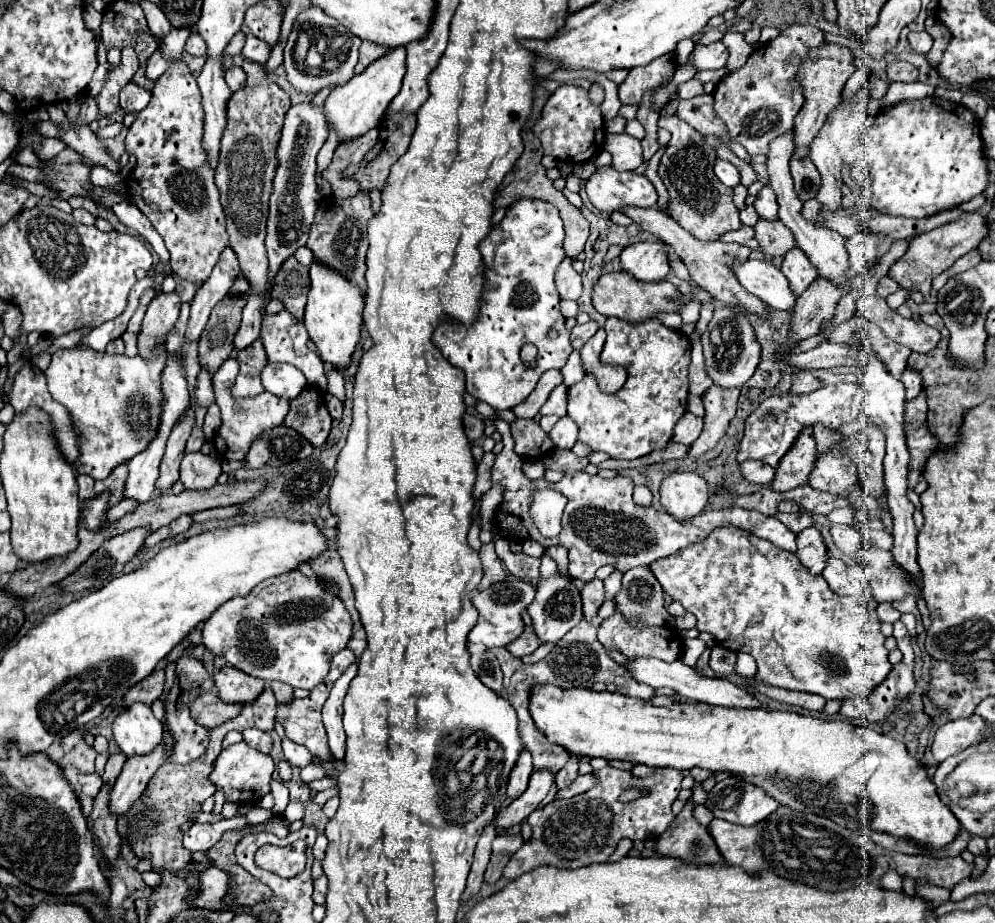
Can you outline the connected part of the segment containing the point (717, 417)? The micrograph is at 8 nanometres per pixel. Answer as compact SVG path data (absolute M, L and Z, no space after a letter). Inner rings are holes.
M711 386L705 392L703 396L705 428L689 448L689 454L687 454L689 458L699 458L717 446L717 442L725 436L725 430L737 412L737 398L739 398L737 388Z

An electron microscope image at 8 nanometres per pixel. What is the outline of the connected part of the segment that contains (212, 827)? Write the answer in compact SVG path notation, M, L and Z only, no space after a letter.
M229 818L229 820L221 820L217 824L199 824L193 822L191 828L183 834L183 846L191 852L199 852L199 850L209 850L213 848L219 838L227 832L227 830L235 830L235 828L245 828L247 820L245 818Z

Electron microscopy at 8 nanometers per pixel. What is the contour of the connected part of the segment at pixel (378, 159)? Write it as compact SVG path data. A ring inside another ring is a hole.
M401 114L393 116L385 126L385 136L381 130L379 142L365 154L363 162L357 168L349 166L345 174L357 178L361 190L383 188L391 164L395 164L397 158L407 152L413 130L415 130L415 116L401 116Z

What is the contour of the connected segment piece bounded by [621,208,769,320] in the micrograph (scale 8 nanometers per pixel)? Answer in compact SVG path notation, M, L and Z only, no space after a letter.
M625 208L621 212L625 212L629 218L633 218L635 224L639 224L643 230L655 234L665 244L669 244L675 250L675 254L685 262L685 266L687 266L687 270L691 274L691 280L697 282L709 294L713 294L717 300L721 300L727 306L741 306L747 312L757 314L761 320L765 320L769 316L767 314L767 306L759 298L755 298L753 294L749 294L737 282L737 278L733 276L733 272L729 268L729 264L731 264L733 258L739 258L739 260L749 258L751 250L747 246L741 246L741 244L721 244L721 242L701 242L701 240L693 238L689 232L685 232L683 226L679 226L671 216L667 216L659 208L645 208L645 210L643 208Z

